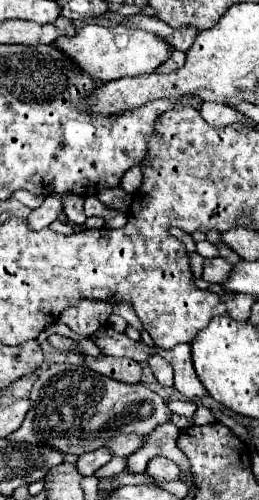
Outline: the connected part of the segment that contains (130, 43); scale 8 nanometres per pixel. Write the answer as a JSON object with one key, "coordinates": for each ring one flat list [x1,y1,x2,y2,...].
{"coordinates":[[88,24,74,38,60,36,60,40,52,42,54,48,60,48,70,60,90,78,102,82,110,82,124,76,144,76,152,74,162,62,170,58,170,46,144,30,130,30,124,26,108,26,108,24]]}

